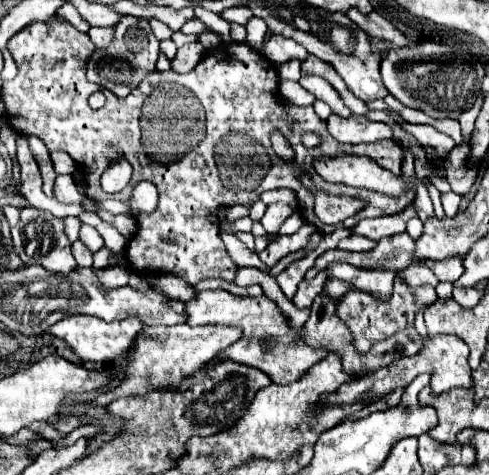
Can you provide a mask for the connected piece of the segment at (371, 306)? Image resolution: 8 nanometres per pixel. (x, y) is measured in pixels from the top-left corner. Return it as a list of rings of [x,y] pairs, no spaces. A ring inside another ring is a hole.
[[[400,277],[394,281],[392,295],[388,299],[376,299],[370,293],[364,291],[352,291],[338,301],[338,317],[350,327],[354,335],[356,349],[360,353],[366,353],[376,341],[382,341],[390,335],[394,335],[400,329],[412,327],[414,325],[414,315],[420,307],[428,307],[430,303],[436,301],[437,295],[435,289],[430,285],[425,285],[414,289],[406,285]]]

